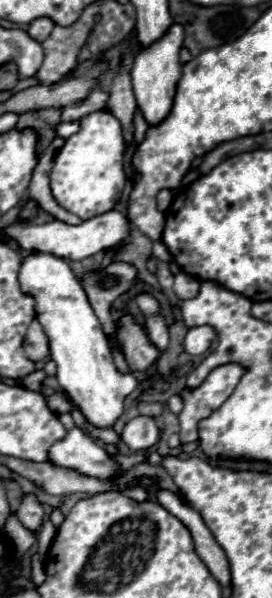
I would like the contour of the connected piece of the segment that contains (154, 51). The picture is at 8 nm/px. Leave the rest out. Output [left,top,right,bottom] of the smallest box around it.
[132,23,184,125]

